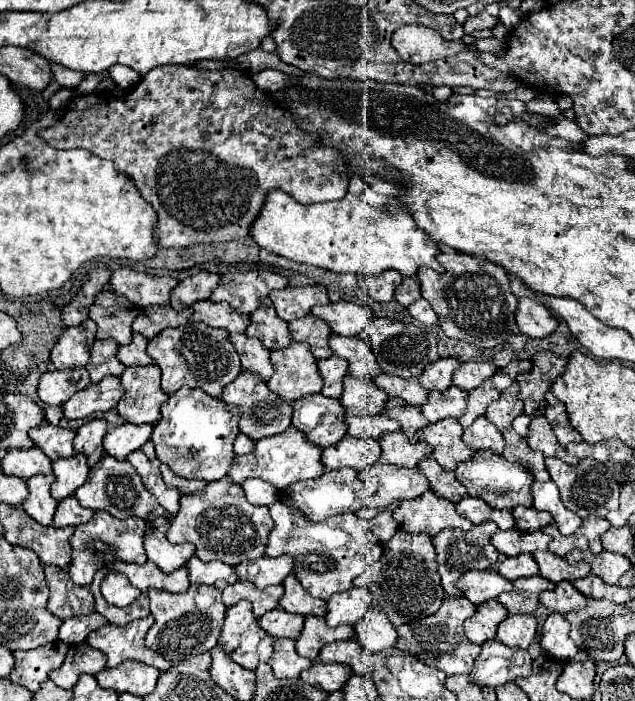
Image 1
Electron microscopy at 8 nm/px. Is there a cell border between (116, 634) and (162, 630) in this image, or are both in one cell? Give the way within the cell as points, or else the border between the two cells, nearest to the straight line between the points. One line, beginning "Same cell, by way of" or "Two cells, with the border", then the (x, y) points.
Two cells, with the border (150, 614), (154, 617), (154, 623), (153, 626), (150, 626), (150, 631), (145, 635), (144, 644), (145, 647), (148, 647), (149, 649), (155, 651)

